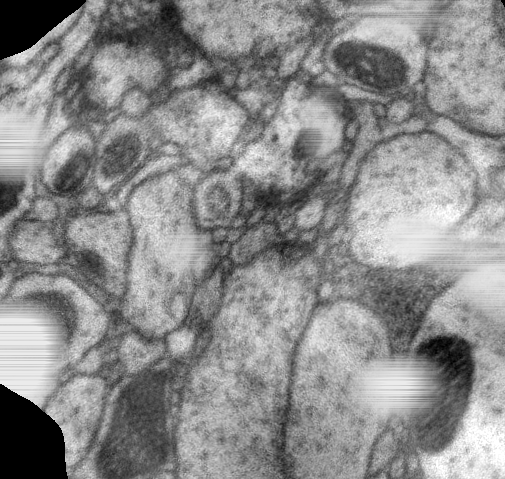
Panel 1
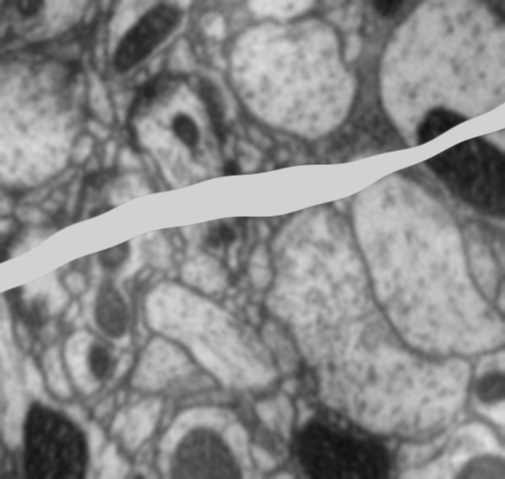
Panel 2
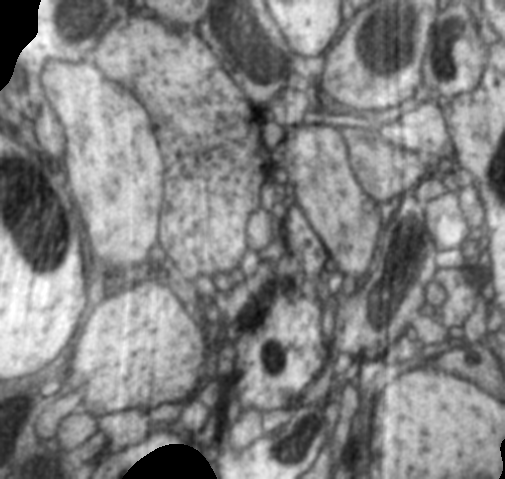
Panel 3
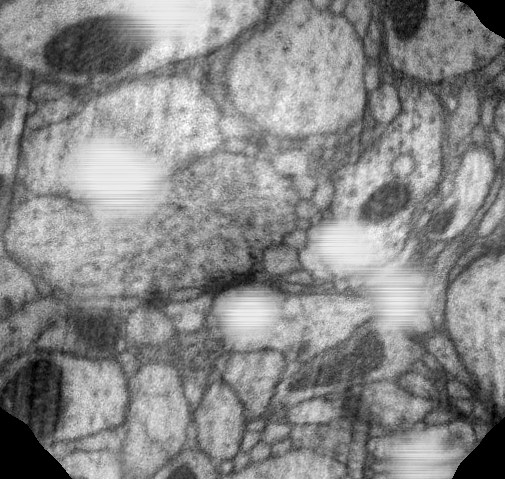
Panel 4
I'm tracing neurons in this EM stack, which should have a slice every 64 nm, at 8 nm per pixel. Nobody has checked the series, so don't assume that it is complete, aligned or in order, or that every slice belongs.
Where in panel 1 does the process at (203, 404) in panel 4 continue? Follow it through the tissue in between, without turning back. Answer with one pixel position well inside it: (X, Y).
(36, 246)

